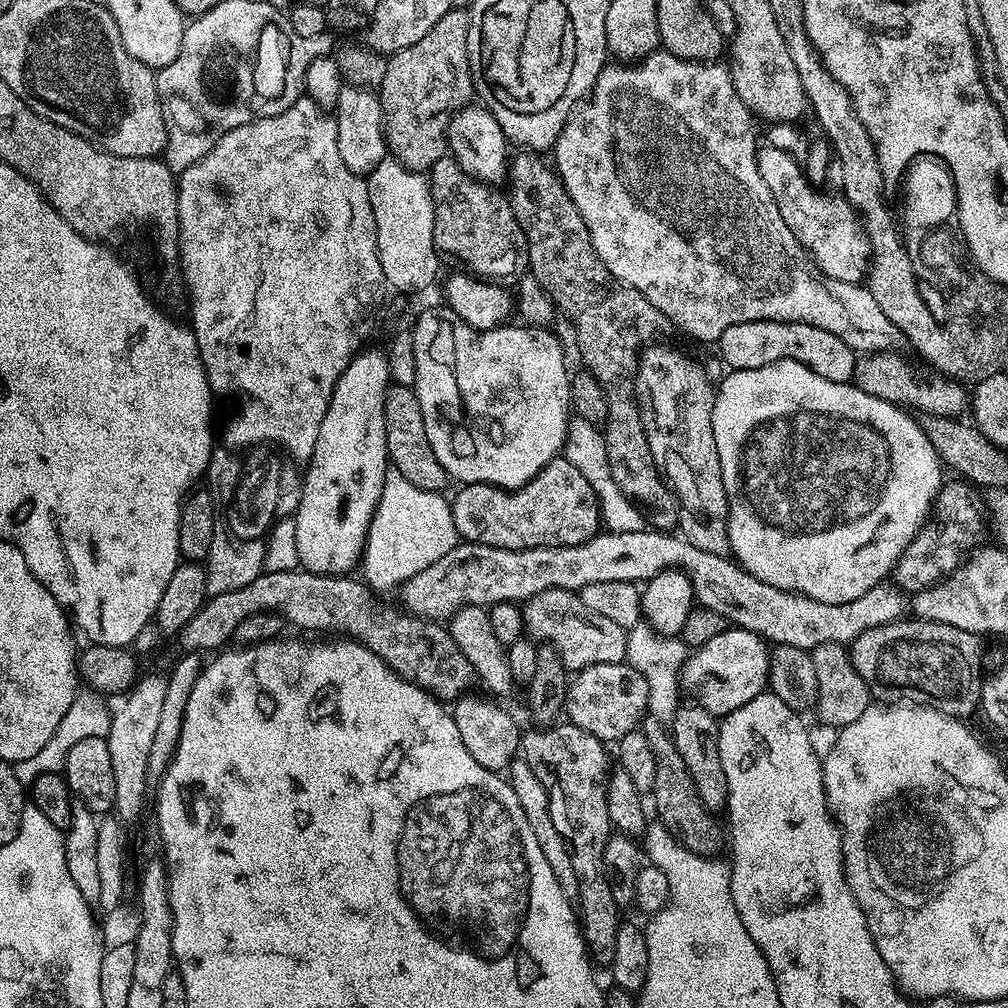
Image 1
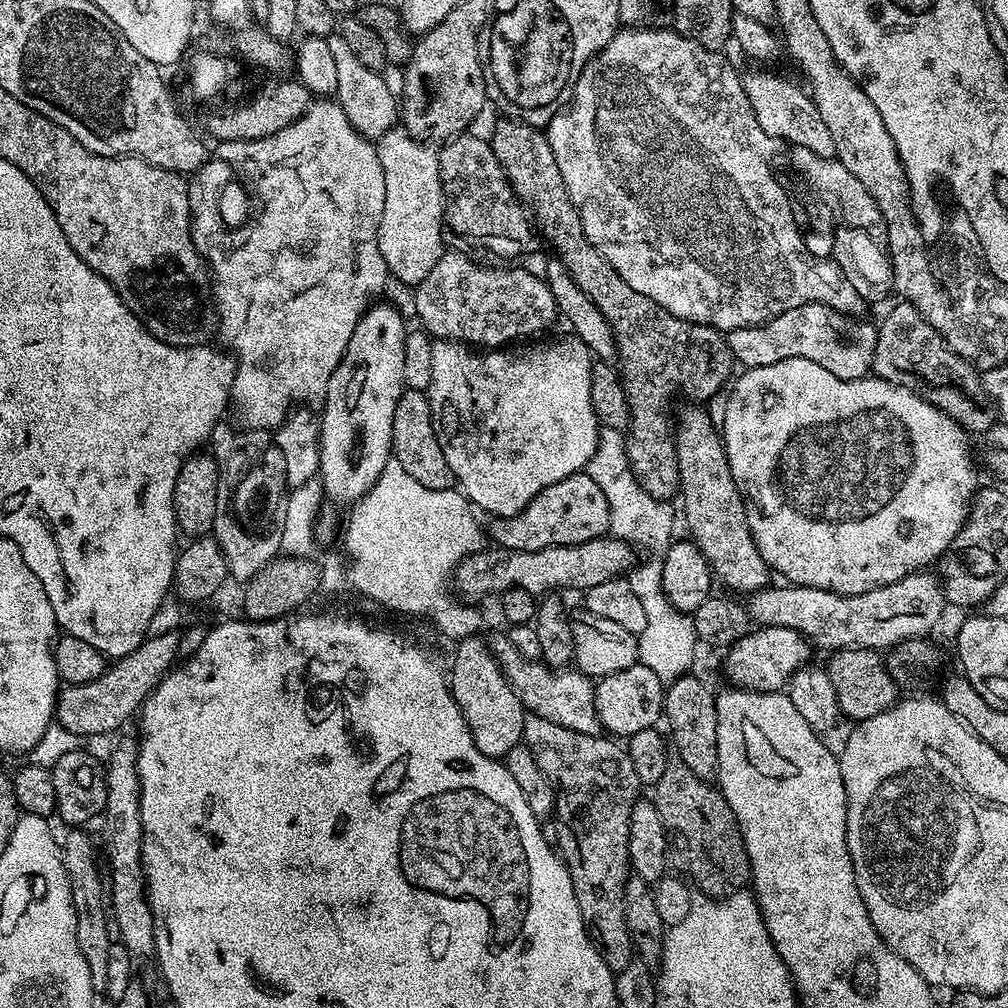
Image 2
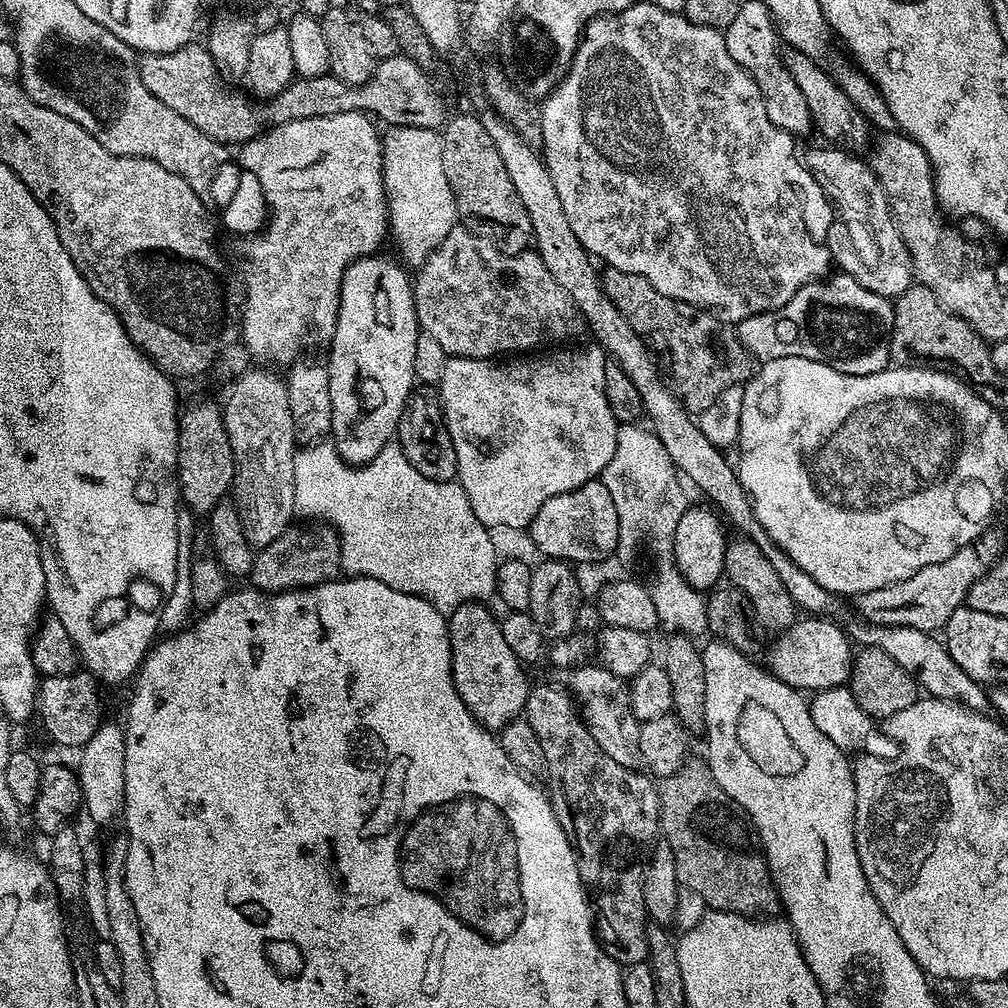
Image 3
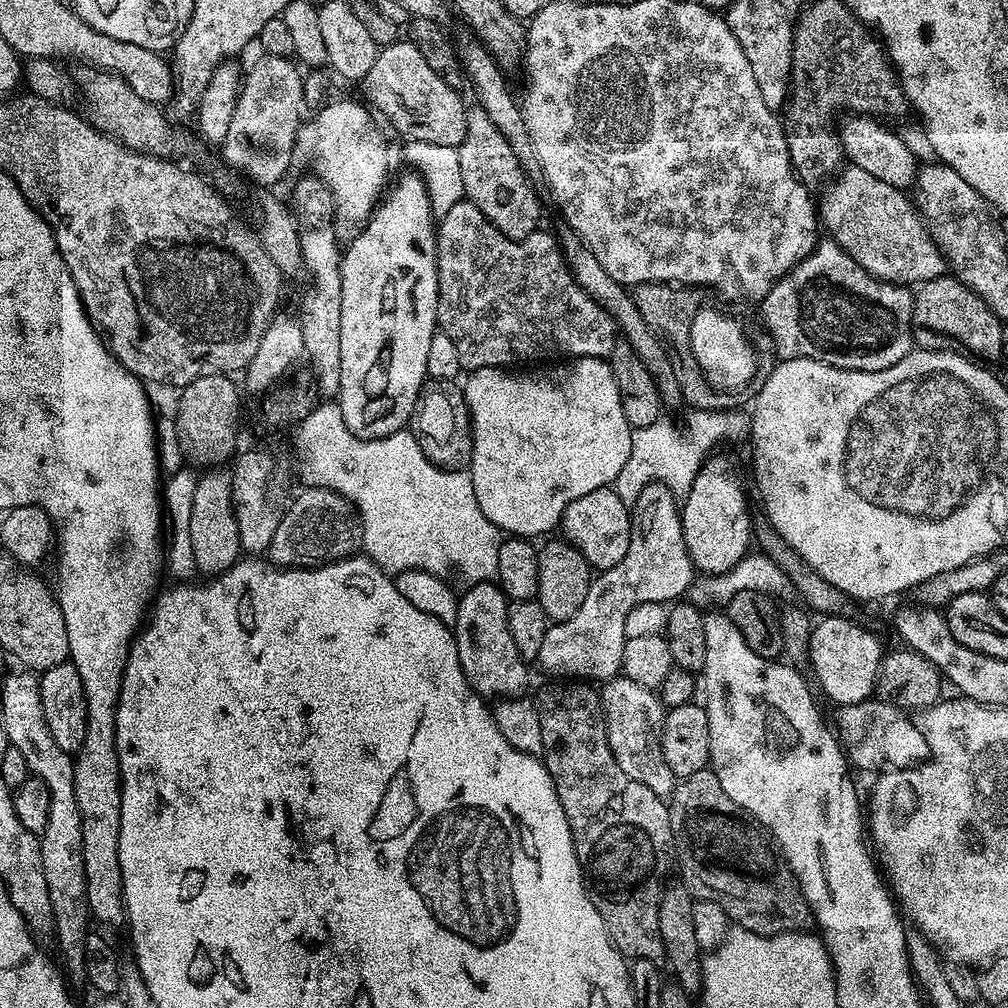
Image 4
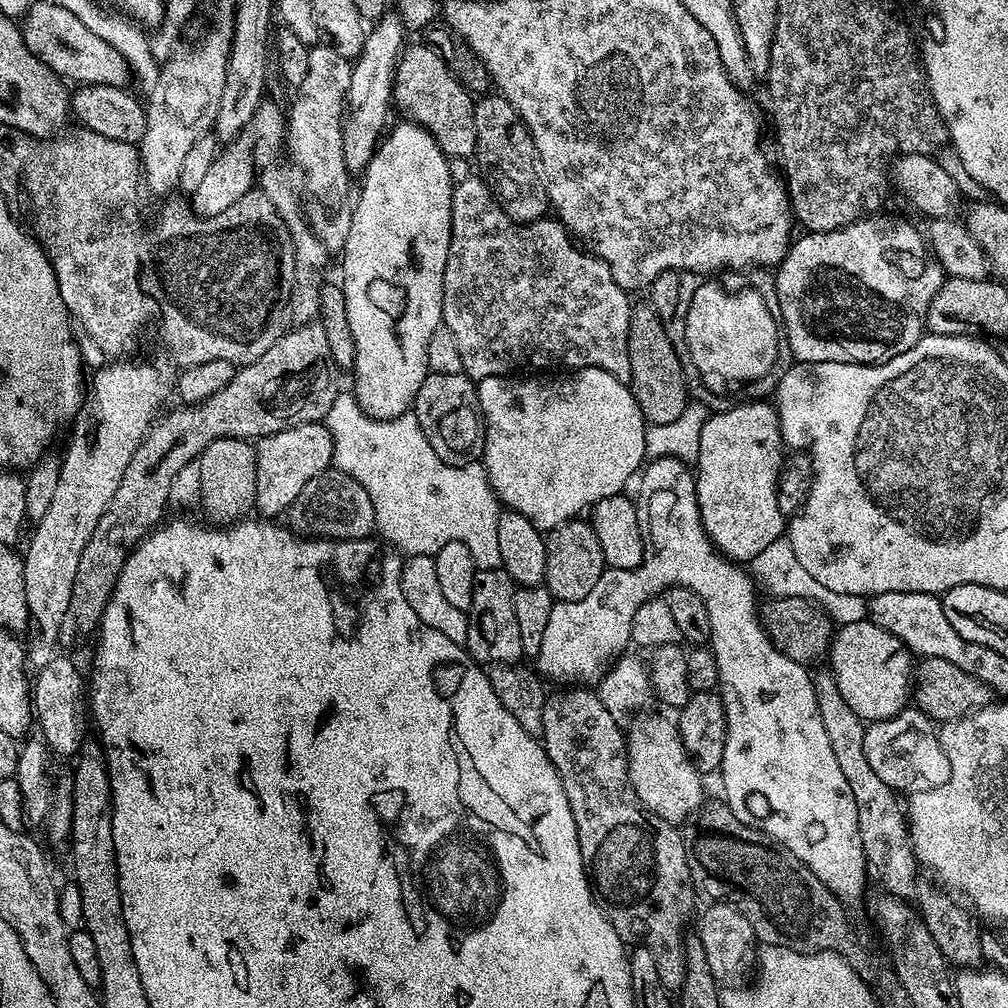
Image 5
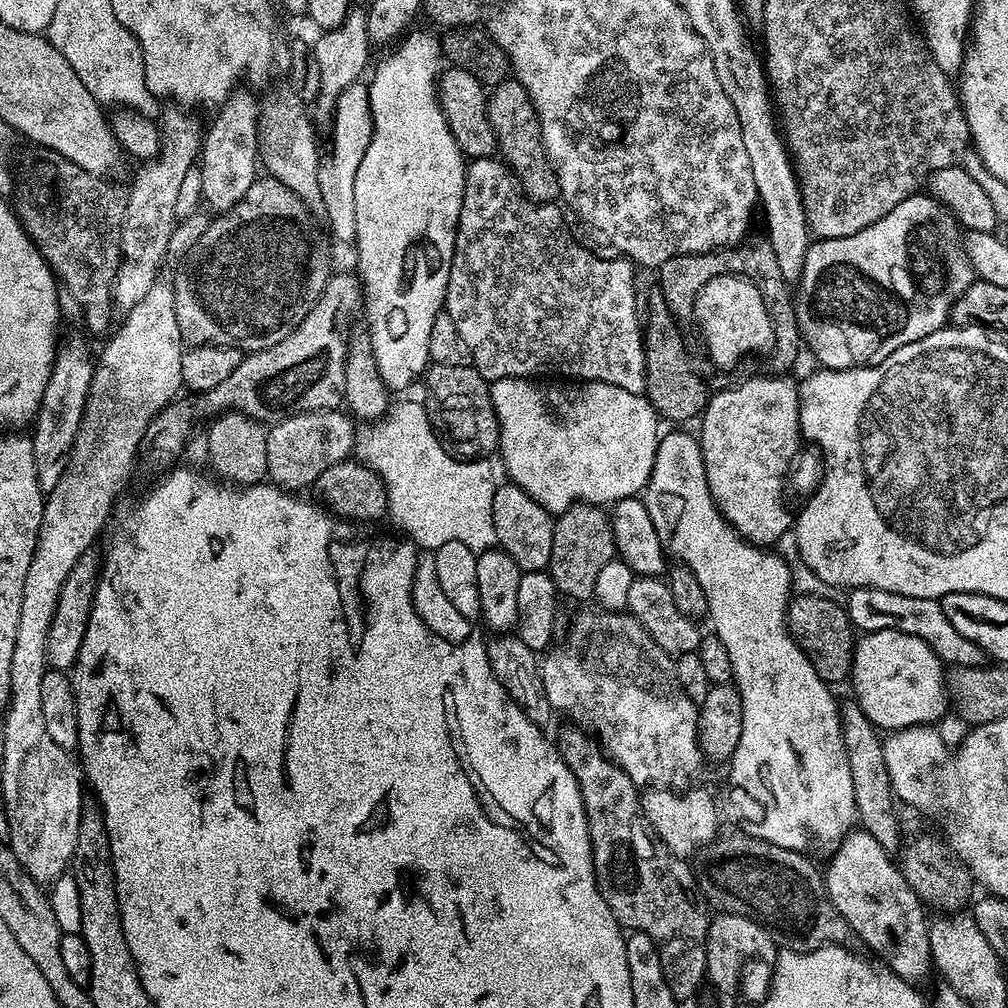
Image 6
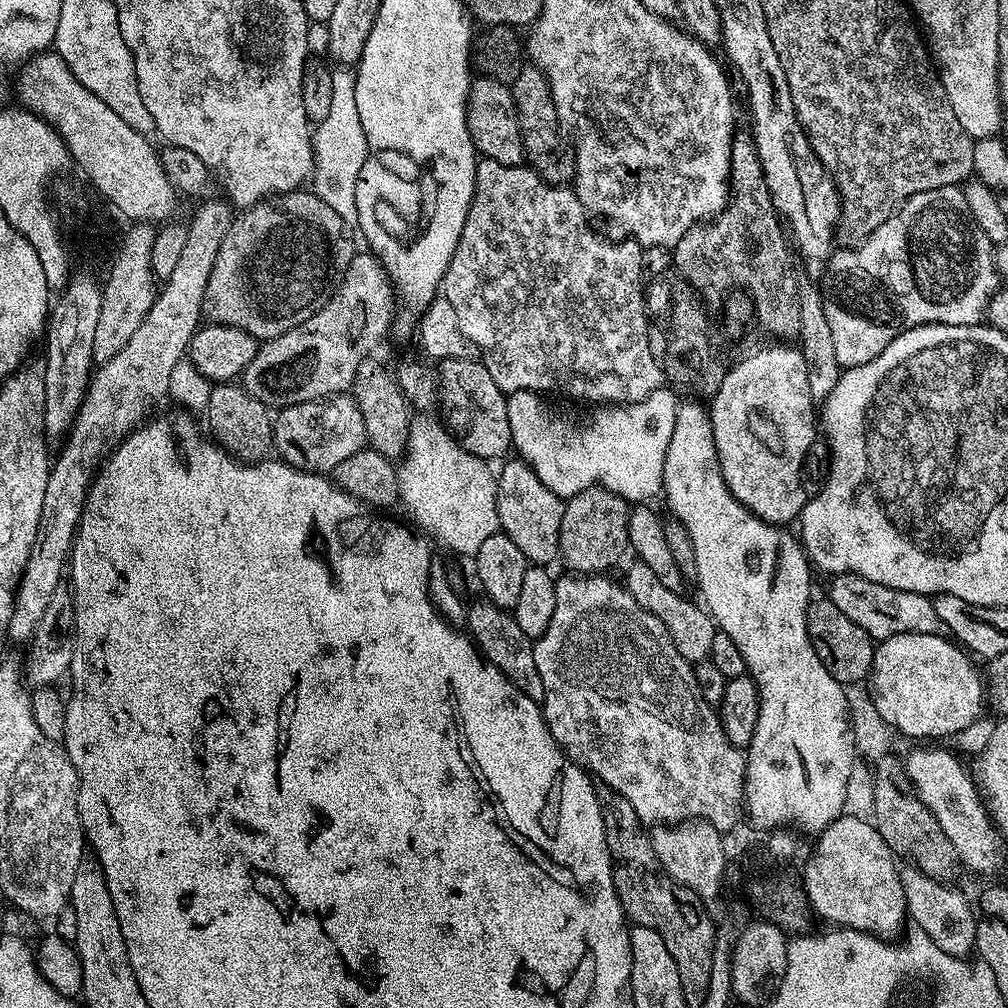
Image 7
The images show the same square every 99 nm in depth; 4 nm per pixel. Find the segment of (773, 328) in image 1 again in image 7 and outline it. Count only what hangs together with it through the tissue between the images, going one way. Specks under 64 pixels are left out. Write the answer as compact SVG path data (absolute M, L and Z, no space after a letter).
M959 187L935 188L922 194L914 194L886 222L882 222L867 239L855 246L846 246L833 251L828 259L826 277L828 292L823 297L826 322L830 322L830 335L834 337L834 354L841 369L862 366L898 334L908 328L923 324L978 324L985 319L988 302L994 292L1002 287L999 272L996 271L994 245L990 238L973 220L972 211Z

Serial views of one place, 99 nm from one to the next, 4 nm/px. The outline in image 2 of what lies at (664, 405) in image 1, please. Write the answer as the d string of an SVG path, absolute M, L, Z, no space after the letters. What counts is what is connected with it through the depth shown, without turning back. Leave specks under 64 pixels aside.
M696 407L700 408L682 409L680 421L674 424L676 461L680 467L680 488L684 492L684 520L692 531L692 543L700 547L712 567L713 577L738 592L751 594L769 587L770 569L752 537L748 509L740 487L730 474L718 424L712 420L707 407Z

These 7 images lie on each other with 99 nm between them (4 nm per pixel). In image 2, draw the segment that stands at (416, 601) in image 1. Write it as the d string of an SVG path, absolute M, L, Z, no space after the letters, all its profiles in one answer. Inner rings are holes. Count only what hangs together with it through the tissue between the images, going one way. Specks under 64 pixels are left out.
M608 534L590 542L563 544L533 552L485 546L457 564L454 588L468 602L480 602L476 600L482 599L483 596L495 597L510 588L521 588L533 594L552 594L560 590L556 588L587 590L598 586L598 582L623 577L633 567L632 551L632 544ZM928 570L912 572L898 582L890 582L886 586L878 586L874 590L849 596L801 584L788 584L783 586L784 588L769 586L751 593L747 597L746 607L749 617L757 625L786 626L790 630L796 630L808 639L809 645L816 647L817 644L818 647L825 648L825 653L828 654L836 652L839 648L891 650L906 640L927 637L927 632L939 622L940 615L943 614L944 608L946 609L946 597L941 581L933 573L932 576Z

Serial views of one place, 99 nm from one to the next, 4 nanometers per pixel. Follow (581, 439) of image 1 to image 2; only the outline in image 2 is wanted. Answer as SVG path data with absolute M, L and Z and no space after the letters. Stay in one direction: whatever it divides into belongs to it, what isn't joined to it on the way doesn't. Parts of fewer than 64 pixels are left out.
M603 427L596 452L588 460L584 471L597 483L598 490L605 495L607 505L610 506L609 533L615 539L625 540L637 547L644 546L657 556L662 556L674 538L674 510L669 501L657 500L641 486L629 466L625 446L625 435L619 429Z

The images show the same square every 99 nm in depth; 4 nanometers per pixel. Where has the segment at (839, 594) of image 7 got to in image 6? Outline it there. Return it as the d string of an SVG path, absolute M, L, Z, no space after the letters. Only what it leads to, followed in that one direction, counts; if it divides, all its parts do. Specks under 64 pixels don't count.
M853 588L847 593L846 607L848 616L852 620L853 629L861 633L877 632L878 630L902 630L906 634L914 634L922 638L931 648L940 655L945 665L957 668L979 668L985 663L986 653L980 645L970 642L942 614L939 600L930 598L910 598L906 594L894 594L890 590L877 588Z

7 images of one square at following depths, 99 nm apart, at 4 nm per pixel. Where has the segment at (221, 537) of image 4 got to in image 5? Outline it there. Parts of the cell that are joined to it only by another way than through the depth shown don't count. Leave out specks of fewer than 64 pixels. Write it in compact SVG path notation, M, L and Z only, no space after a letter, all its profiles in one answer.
M233 436L218 438L206 446L199 460L202 466L202 484L198 504L199 507L204 507L205 514L209 516L207 519L216 526L231 526L245 519L256 506L258 470L255 447L249 441Z

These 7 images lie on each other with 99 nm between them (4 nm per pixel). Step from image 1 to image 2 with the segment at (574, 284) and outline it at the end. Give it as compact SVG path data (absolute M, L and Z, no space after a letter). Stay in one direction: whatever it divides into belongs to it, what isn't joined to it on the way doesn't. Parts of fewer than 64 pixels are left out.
M500 118L500 121L498 121L497 124L496 124L496 129L494 129L493 132L492 132L492 136L490 135L490 143L492 145L492 149L494 150L494 154L498 158L498 162L504 168L504 173L506 174L506 178L510 182L510 186L514 190L514 194L516 195L517 200L519 200L520 203L524 205L525 209L527 209L527 211L529 213L531 213L531 215L534 217L534 224L535 224L535 227L538 229L538 232L539 232L539 228L538 227L540 227L541 234L544 235L546 239L548 239L549 246L552 247L554 251L556 251L556 252L553 252L554 256L555 256L555 259L560 260L560 261L563 262L563 264L566 266L566 270L570 274L570 278L574 278L574 282L576 283L576 285L578 285L578 287L580 289L582 289L582 291L584 293L586 293L586 295L590 298L590 302L594 302L594 306L598 306L598 310L602 310L602 314L608 320L608 324L612 328L612 336L613 336L614 339L616 339L615 351L618 353L618 360L619 360L619 356L620 356L620 364L618 363L618 371L619 371L619 373L620 373L620 375L622 377L622 381L624 383L624 389L626 390L626 394L628 395L628 426L627 426L627 429L626 429L625 453L626 453L626 455L628 455L629 466L632 468L633 474L640 481L640 484L641 484L642 487L644 487L648 492L652 493L652 495L654 495L657 500L659 500L659 501L667 501L669 499L669 497L671 497L670 496L671 492L674 491L674 490L677 491L677 489L680 488L680 467L678 466L678 462L676 461L676 442L675 442L675 439L674 439L674 432L673 432L673 429L670 427L670 420L669 420L669 424L668 424L667 418L664 417L664 411L667 410L668 403L671 402L672 396L675 397L677 395L676 383L678 382L678 374L672 374L672 320L673 320L673 318L670 318L670 310L666 310L662 306L658 306L658 302L654 302L650 298L646 298L646 294L638 294L638 290L633 290L631 286L626 286L626 282L622 282L622 278L618 278L618 270L614 270L614 266L610 266L610 262L606 262L606 258L602 258L602 254L598 254L598 250L596 249L596 247L593 246L592 243L590 243L590 241L588 241L588 239L586 238L586 230L582 226L582 218L578 214L578 210L574 206L574 202L570 198L570 194L566 190L566 186L562 182L562 170L558 170L558 158L554 158L554 150L550 146L550 142L548 141L547 135L545 135L545 133L543 131L541 131L541 129L535 128L534 126L530 126L529 124L527 124L526 122L522 122L521 120L513 120L511 118Z

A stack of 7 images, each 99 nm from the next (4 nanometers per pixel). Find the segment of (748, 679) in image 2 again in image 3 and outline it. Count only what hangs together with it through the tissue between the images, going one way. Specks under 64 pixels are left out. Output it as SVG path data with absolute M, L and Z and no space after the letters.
M800 618L792 624L787 631L779 633L776 640L771 641L767 649L768 664L766 668L771 675L776 676L786 686L803 690L808 694L815 694L827 688L843 688L852 678L852 661L854 659L854 645L848 639L848 633L843 627L836 625L837 621L832 618Z

